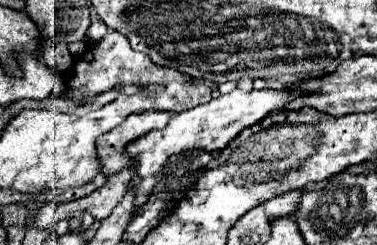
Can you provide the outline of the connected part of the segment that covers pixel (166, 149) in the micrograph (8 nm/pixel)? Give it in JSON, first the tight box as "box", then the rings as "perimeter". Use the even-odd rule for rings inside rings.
{"box":[127,90,287,210],"perimeter":[[[233,90],[231,94],[223,94],[219,98],[213,98],[207,104],[201,104],[193,110],[173,114],[169,124],[163,130],[153,130],[135,142],[127,144],[129,150],[139,150],[133,156],[133,168],[137,170],[139,184],[129,186],[129,190],[135,192],[135,208],[139,210],[153,186],[159,182],[159,170],[163,170],[163,164],[169,160],[173,154],[181,154],[187,150],[203,150],[203,152],[213,152],[213,150],[223,150],[243,128],[249,128],[263,120],[267,114],[271,114],[277,108],[283,108],[287,104],[285,100],[285,90],[251,90],[251,92],[241,92]]]}

